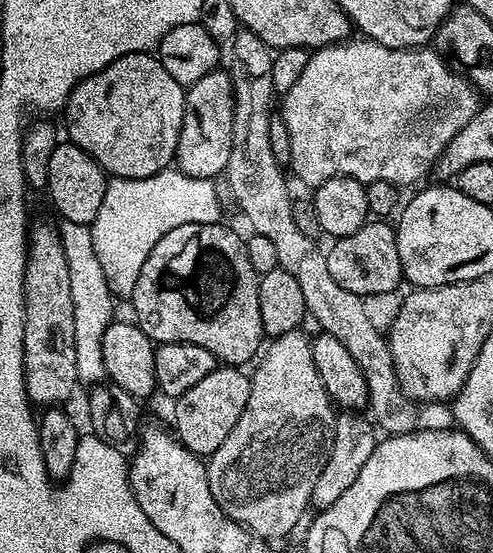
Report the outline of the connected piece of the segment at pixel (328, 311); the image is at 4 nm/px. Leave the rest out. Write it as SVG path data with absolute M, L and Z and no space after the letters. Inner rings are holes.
M244 28L238 29L231 39L233 46L233 59L227 65L227 73L233 82L233 135L231 136L231 160L227 164L223 178L229 181L229 190L233 193L233 198L237 201L239 209L245 213L245 218L249 221L249 230L259 236L267 236L271 240L275 252L279 255L279 267L282 270L291 272L295 276L299 288L303 291L303 304L305 305L308 317L314 318L321 325L320 329L326 334L335 336L351 356L355 356L355 362L359 364L369 389L368 409L373 410L372 417L376 425L385 432L392 431L393 434L409 434L418 429L417 410L418 403L412 398L407 397L401 391L401 385L397 383L395 376L395 364L391 360L391 352L386 339L377 331L377 326L373 323L373 318L369 315L366 299L360 298L355 292L347 292L347 288L342 288L327 269L327 253L324 249L317 247L318 243L314 239L303 236L299 228L295 225L295 220L291 216L294 195L289 194L289 186L285 183L285 174L282 163L275 160L275 155L271 152L271 120L275 116L275 106L273 110L273 59L275 51L272 46L268 46L255 32Z

